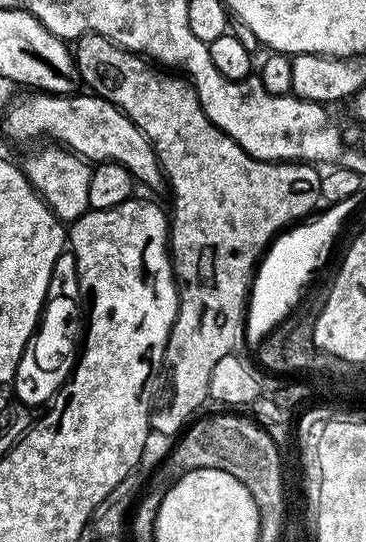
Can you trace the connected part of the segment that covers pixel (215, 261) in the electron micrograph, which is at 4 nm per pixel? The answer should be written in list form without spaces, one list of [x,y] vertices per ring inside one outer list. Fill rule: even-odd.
[[[86,33],[74,42],[74,57],[76,59],[76,73],[79,81],[85,82],[91,93],[105,98],[110,104],[114,104],[120,111],[136,125],[148,138],[148,142],[154,148],[154,152],[160,161],[160,167],[164,169],[167,189],[172,189],[172,210],[170,209],[170,253],[172,256],[172,268],[174,277],[178,283],[180,307],[176,313],[176,319],[172,325],[172,331],[168,337],[168,352],[166,355],[166,370],[172,373],[172,395],[168,398],[168,406],[155,411],[152,415],[151,429],[160,434],[179,435],[197,417],[196,409],[203,402],[209,401],[208,389],[210,388],[210,372],[214,372],[214,364],[222,360],[222,356],[233,353],[237,349],[236,341],[241,341],[242,331],[246,321],[246,303],[250,297],[250,283],[254,277],[254,271],[261,261],[262,255],[267,251],[273,238],[277,237],[285,228],[307,219],[308,214],[316,205],[321,205],[320,179],[321,171],[315,165],[299,160],[285,160],[283,162],[260,162],[257,158],[251,158],[247,152],[237,144],[226,132],[222,132],[206,116],[206,112],[200,103],[200,97],[196,94],[196,87],[187,77],[177,76],[164,68],[157,68],[148,58],[143,57],[131,50],[123,50],[121,46],[115,46],[106,36],[101,34]]]

